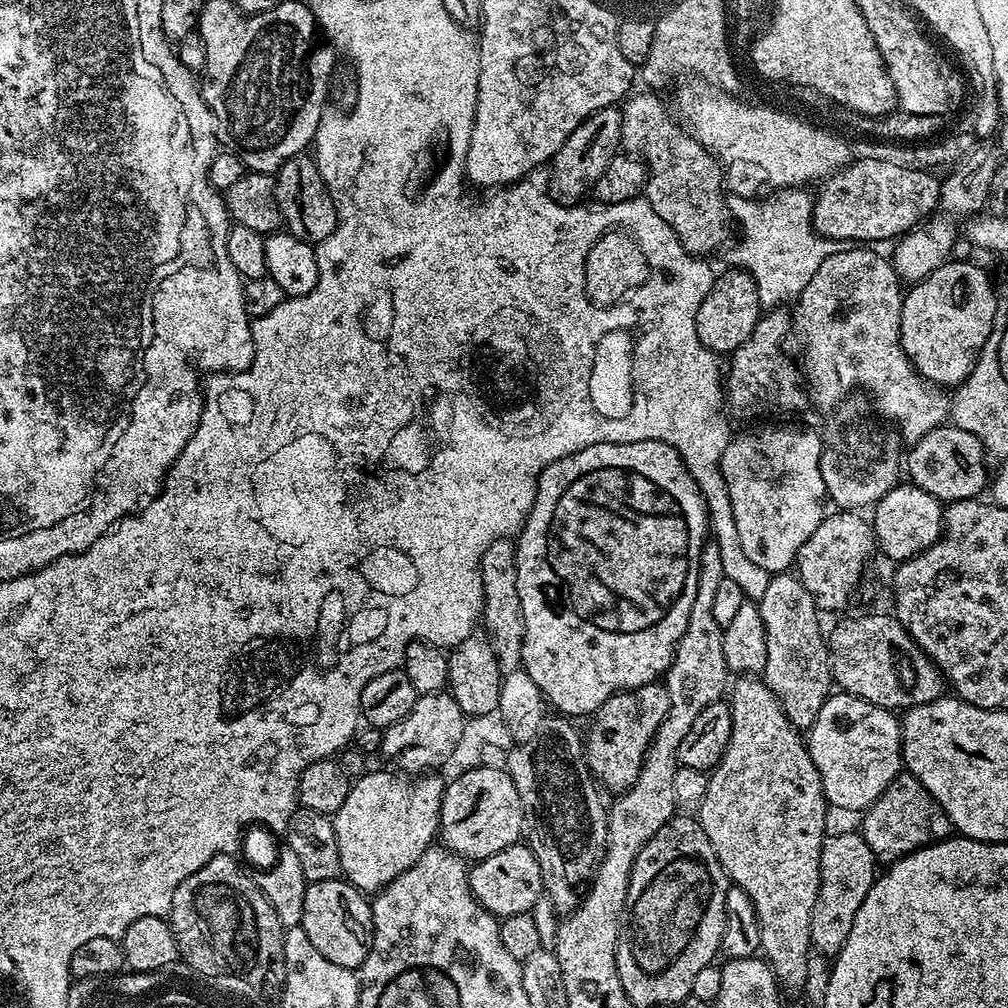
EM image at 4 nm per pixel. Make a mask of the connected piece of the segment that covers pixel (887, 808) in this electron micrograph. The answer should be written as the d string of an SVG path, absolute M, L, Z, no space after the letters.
M901 771L899 776L886 786L884 793L863 813L862 835L866 846L876 856L877 861L895 862L920 848L927 848L937 840L949 839L953 831L952 822L942 810L942 806L914 778L911 772Z

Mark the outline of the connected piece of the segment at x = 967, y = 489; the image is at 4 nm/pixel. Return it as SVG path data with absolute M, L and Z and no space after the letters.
M953 426L935 428L909 448L907 479L926 490L926 494L934 494L937 502L974 500L983 488L985 491L989 487L990 464L982 442L973 433Z

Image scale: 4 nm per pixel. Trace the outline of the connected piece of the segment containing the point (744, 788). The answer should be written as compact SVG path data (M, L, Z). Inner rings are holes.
M752 674L737 675L730 684L730 699L727 701L727 706L732 715L730 742L726 746L720 761L718 761L715 768L711 769L708 785L706 786L706 796L702 799L701 808L698 811L698 819L706 838L710 838L710 846L714 846L714 854L718 854L718 862L722 862L729 881L735 887L741 888L754 906L756 926L760 929L760 952L768 967L772 969L772 973L776 975L776 983L780 985L781 989L788 991L789 988L790 991L799 993L806 982L806 962L814 952L812 946L812 915L814 914L814 902L818 898L818 890L820 889L820 855L822 854L822 846L826 835L824 823L828 820L830 805L824 799L820 775L808 753L805 737L793 727L790 718L783 712L779 699L767 687L763 679Z

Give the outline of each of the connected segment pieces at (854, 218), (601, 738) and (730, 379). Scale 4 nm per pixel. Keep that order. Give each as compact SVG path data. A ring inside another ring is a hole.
M878 158L853 159L847 168L833 173L823 181L824 188L815 193L812 202L812 225L826 240L845 242L872 242L868 240L892 240L903 237L913 228L924 223L937 211L940 202L941 177L922 170L902 170L891 162L878 162Z
M653 682L616 692L594 714L596 720L586 732L586 759L593 777L612 794L625 792L638 778L644 755L670 706L668 690L663 683Z
M772 310L761 315L754 334L750 334L750 338L738 351L731 353L732 369L729 372L727 369L726 372L726 400L744 416L780 416L783 412L800 412L804 407L809 407L810 392L803 371L797 365L796 368L792 365L790 357L776 352L776 347L780 344L780 314L779 311Z

